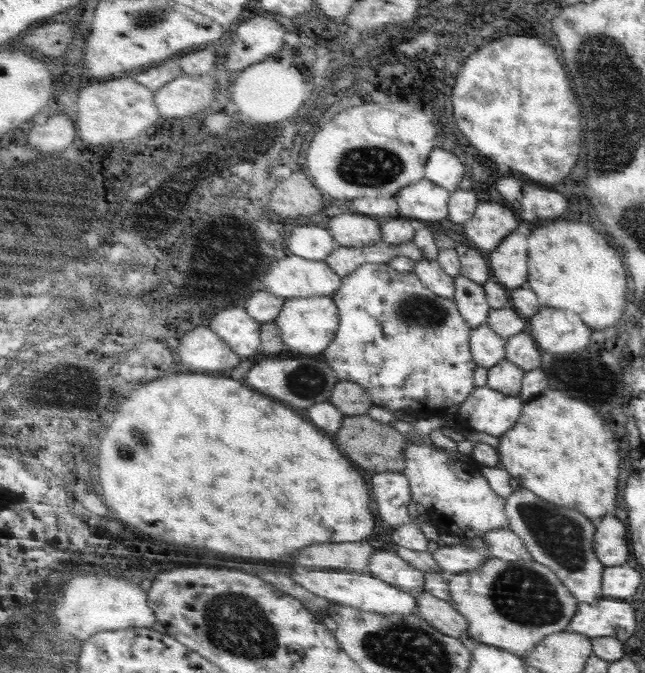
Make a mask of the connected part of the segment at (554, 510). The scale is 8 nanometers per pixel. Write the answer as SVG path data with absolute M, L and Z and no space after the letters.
M519 486L505 498L503 512L509 520L507 528L523 542L531 560L547 566L559 578L559 582L567 588L567 592L575 598L575 602L595 604L603 600L601 578L603 578L605 566L595 558L595 552L593 552L591 536L595 532L595 524L587 522L583 514L551 506L539 500L537 496L533 496L529 490Z

